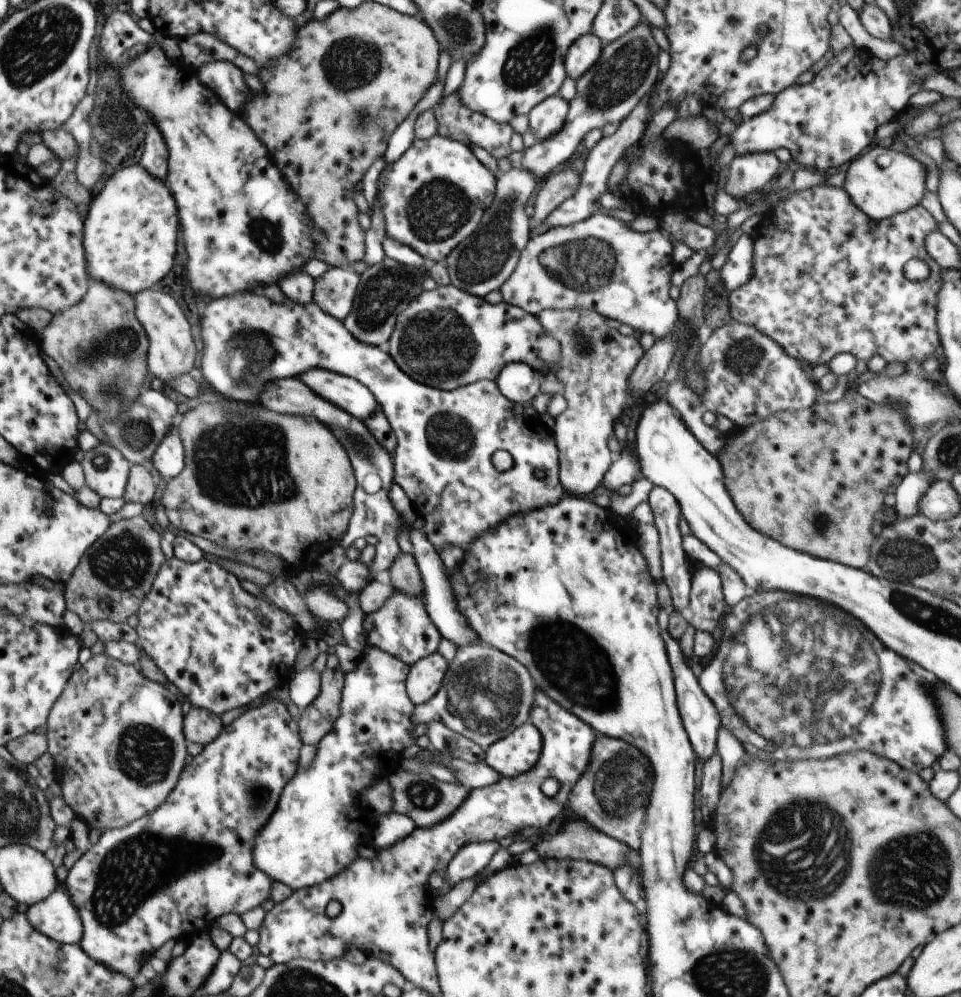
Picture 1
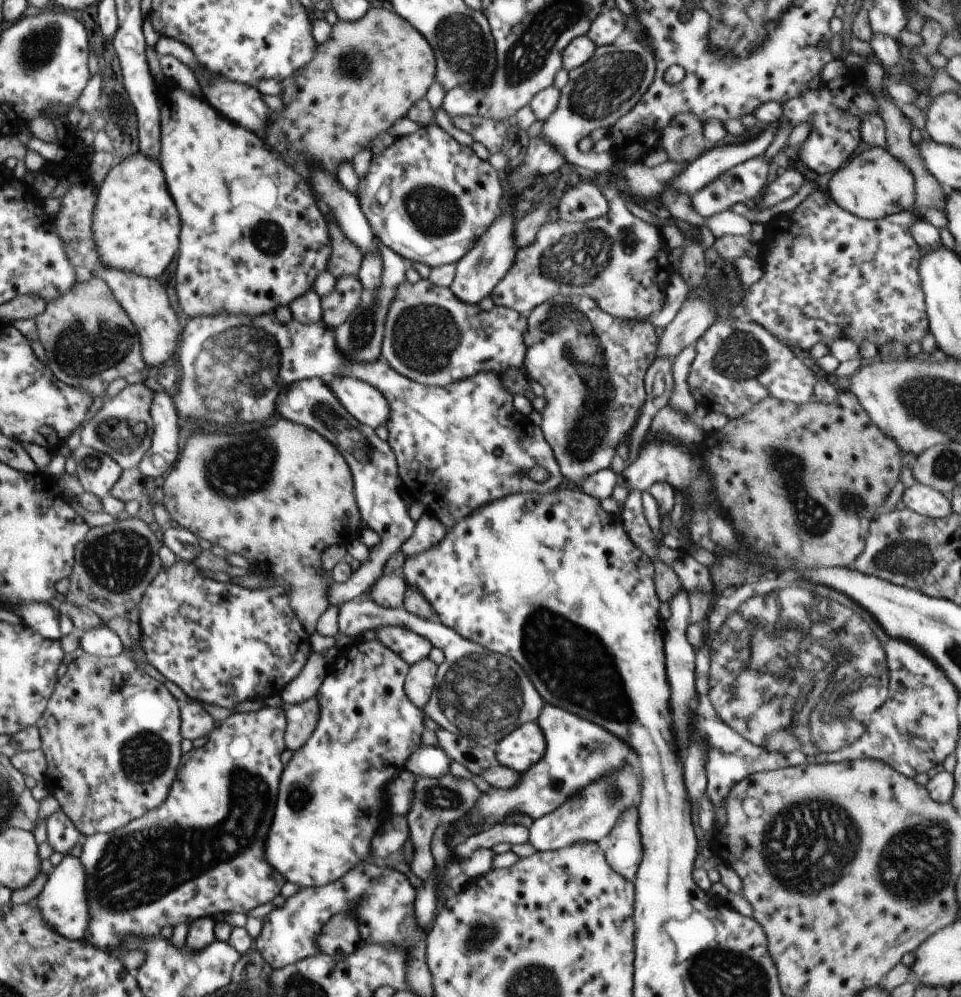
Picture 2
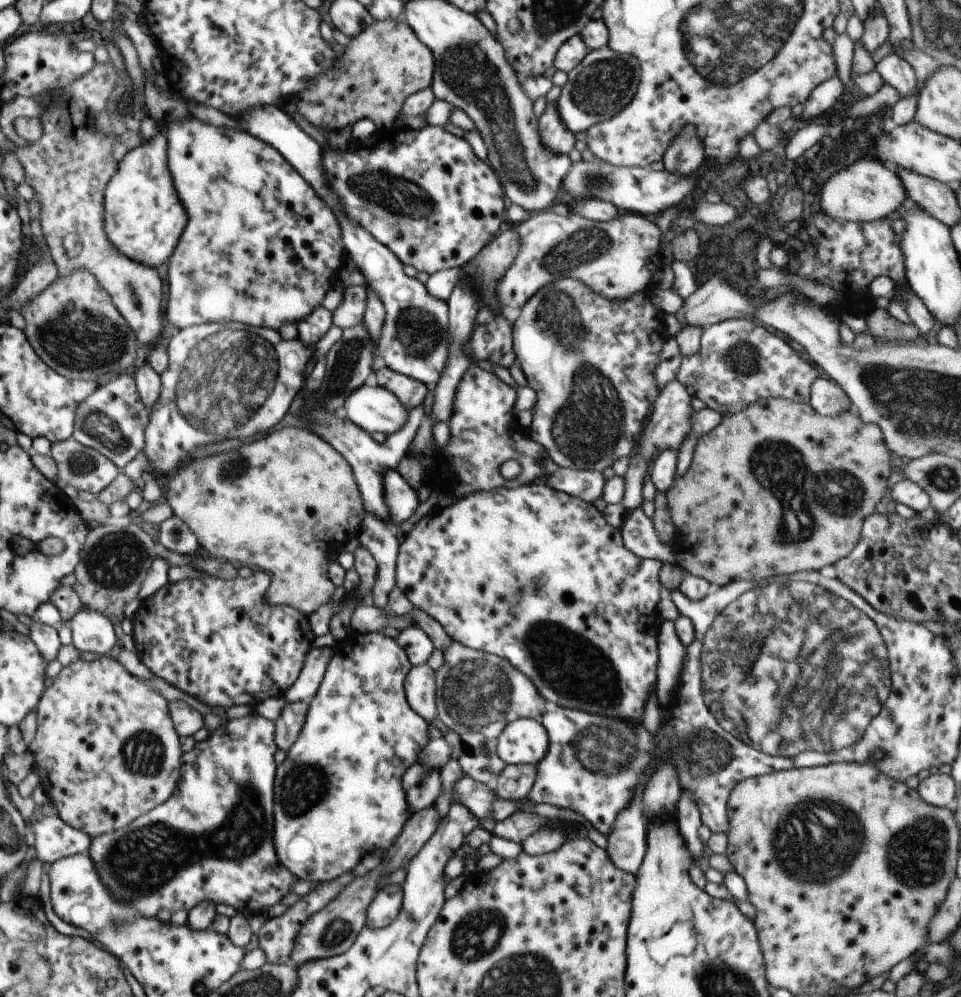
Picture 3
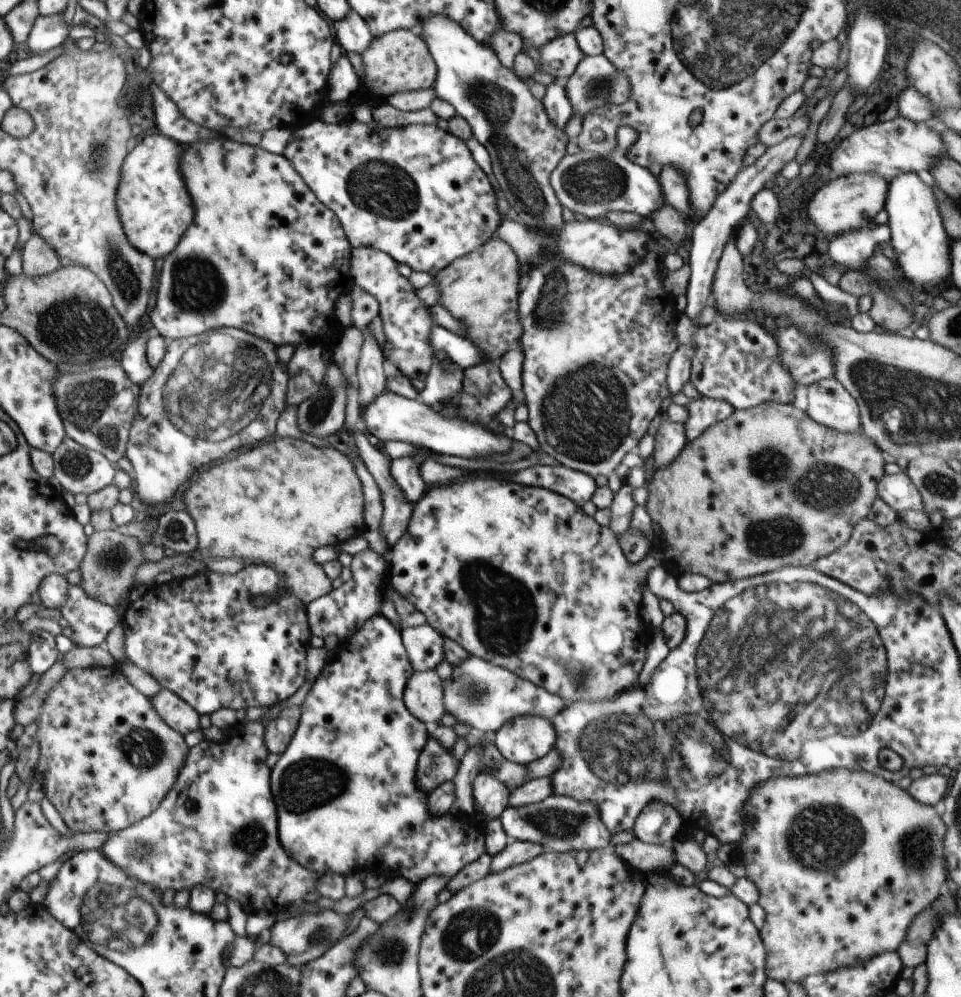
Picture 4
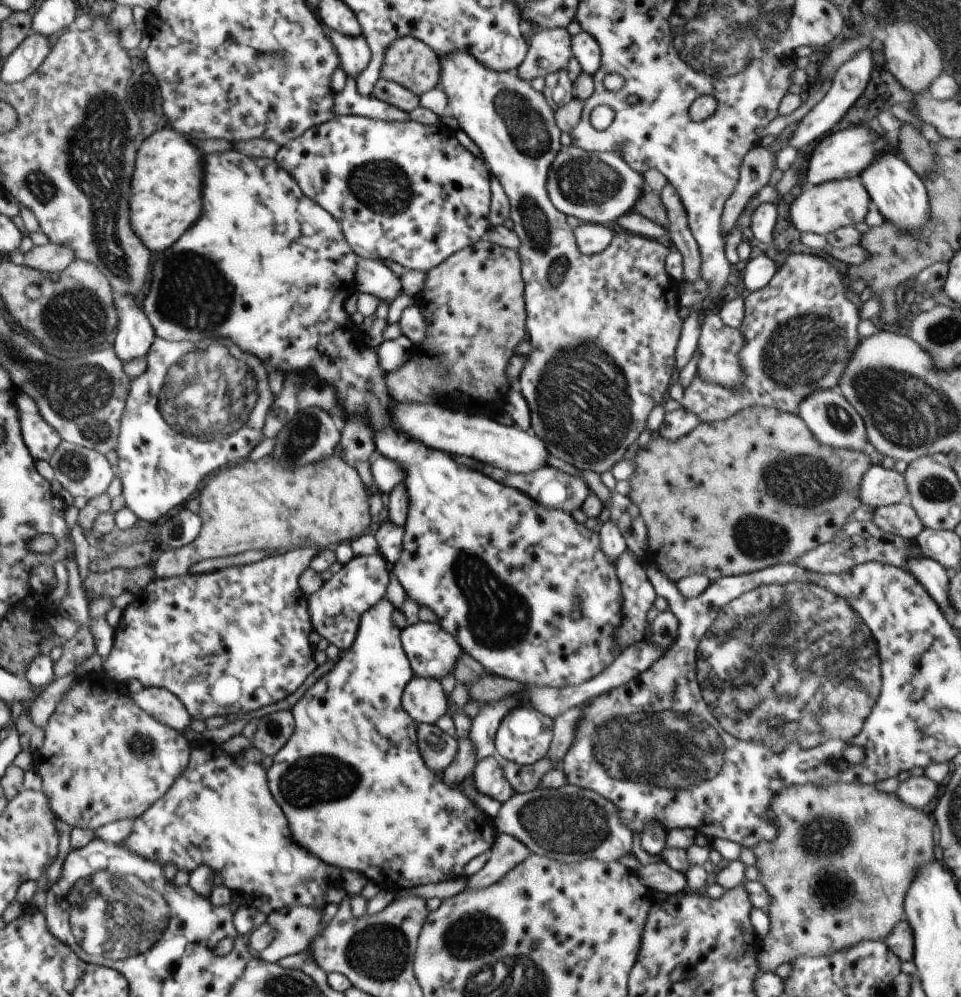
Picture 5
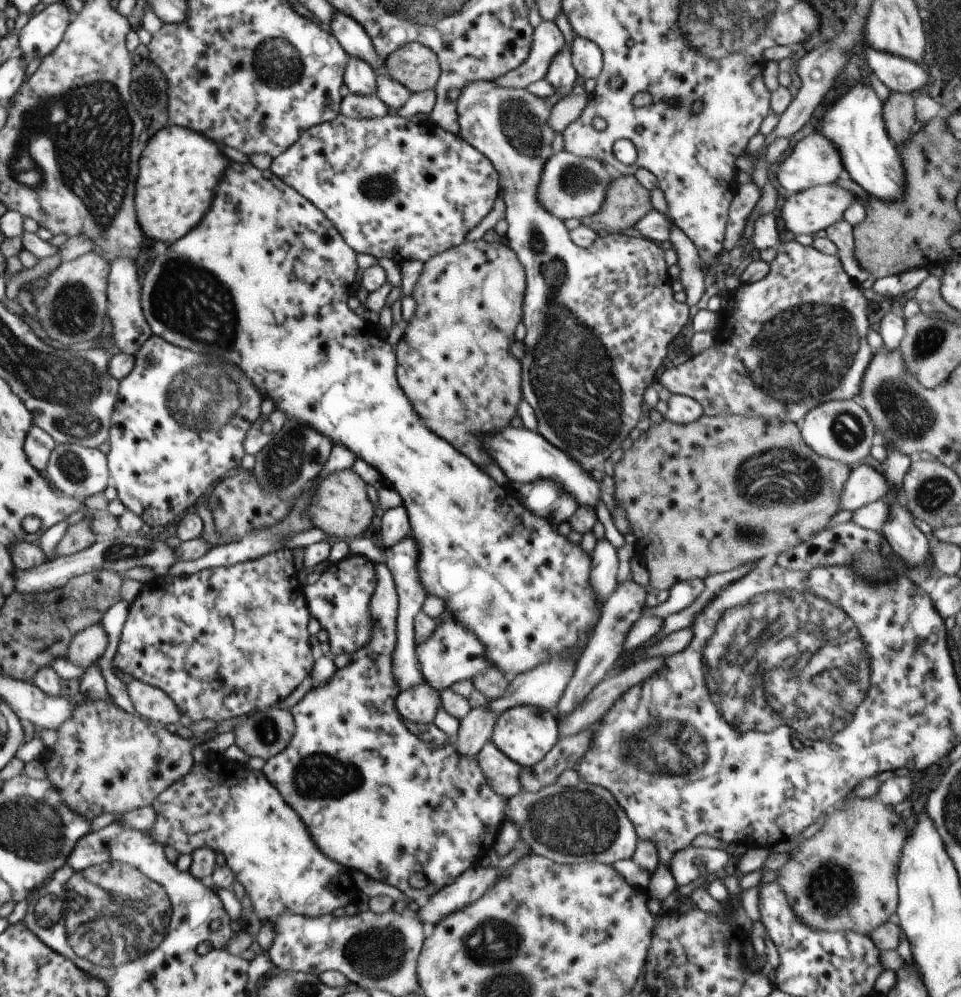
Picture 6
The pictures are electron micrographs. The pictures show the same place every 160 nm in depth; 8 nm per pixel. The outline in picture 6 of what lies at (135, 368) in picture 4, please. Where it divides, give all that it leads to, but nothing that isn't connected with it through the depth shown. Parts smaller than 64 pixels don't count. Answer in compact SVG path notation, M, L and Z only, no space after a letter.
M129 259L112 261L110 284L108 285L108 318L112 323L113 344L120 353L135 355L153 334L146 322L141 307L141 282L136 274L136 263Z

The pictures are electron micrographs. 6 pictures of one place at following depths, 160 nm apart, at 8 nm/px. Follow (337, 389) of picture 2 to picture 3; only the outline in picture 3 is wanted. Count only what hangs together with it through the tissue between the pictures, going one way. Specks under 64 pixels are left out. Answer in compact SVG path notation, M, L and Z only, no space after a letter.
M363 384L345 400L346 416L366 432L394 434L406 424L409 412L395 394L383 386Z

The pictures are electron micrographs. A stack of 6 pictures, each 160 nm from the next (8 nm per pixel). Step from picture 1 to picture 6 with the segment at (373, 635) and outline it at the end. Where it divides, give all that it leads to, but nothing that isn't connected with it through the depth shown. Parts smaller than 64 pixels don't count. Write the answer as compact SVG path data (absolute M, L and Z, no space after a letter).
M452 618L438 622L431 637L416 645L416 660L423 680L437 691L451 687L461 680L472 680L478 673L494 667L489 664L479 638Z

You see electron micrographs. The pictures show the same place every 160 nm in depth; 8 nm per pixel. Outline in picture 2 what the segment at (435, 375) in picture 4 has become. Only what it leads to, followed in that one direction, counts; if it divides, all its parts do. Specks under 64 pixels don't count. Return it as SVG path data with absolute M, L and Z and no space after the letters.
M319 378L296 381L277 396L276 408L282 417L295 423L308 426L328 439L344 457L353 476L355 497L361 516L362 530L370 529L380 537L370 556L343 583L332 581L327 588L330 605L357 599L368 594L373 584L383 575L384 566L390 556L397 552L414 532L415 521L408 515L409 507L401 493L402 480L398 476L397 458L392 447L382 440L375 429L357 421L334 396L330 387Z

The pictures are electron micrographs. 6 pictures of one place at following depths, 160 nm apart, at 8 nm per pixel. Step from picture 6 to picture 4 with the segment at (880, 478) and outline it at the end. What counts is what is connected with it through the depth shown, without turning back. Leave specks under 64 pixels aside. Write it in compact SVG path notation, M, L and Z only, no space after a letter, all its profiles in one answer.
M906 472L885 474L878 485L879 497L896 512L907 510L924 512L923 498Z

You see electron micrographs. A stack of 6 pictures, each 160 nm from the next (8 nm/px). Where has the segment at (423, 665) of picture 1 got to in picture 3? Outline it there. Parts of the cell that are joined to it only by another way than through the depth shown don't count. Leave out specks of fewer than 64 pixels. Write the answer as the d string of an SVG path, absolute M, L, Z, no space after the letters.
M427 662L412 667L403 683L405 697L412 710L428 723L437 718L435 670Z

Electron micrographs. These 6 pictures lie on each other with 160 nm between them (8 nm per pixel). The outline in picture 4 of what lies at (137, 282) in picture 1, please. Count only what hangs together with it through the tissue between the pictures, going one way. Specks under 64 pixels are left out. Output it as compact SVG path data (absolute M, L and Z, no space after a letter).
M157 132L138 142L138 146L128 154L128 162L123 162L123 181L120 185L120 218L124 218L124 234L136 250L147 254L149 257L162 260L167 254L172 253L178 246L186 228L194 222L194 208L192 200L186 192L184 180L180 176L180 159L182 147L175 139L168 138Z

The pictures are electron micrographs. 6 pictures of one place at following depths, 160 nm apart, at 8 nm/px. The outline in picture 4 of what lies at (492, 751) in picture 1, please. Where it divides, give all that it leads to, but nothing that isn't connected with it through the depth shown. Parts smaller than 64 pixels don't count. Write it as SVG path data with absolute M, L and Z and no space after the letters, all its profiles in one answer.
M524 715L506 722L491 739L504 758L527 765L555 748L556 731L549 719Z

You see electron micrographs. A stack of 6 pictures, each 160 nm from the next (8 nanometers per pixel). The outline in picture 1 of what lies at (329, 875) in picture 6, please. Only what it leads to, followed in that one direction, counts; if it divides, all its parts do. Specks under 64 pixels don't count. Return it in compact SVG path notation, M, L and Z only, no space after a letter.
M272 699L266 700L261 706L251 706L232 724L224 726L216 741L204 746L203 751L190 760L190 764L182 769L177 786L170 791L169 796L154 813L132 821L122 828L105 830L98 843L92 845L90 850L86 851L74 864L74 867L68 871L68 876L64 882L67 893L72 904L75 904L83 924L82 938L78 945L83 947L96 962L105 963L114 971L127 975L129 979L135 979L141 974L143 965L146 962L150 963L149 960L155 957L156 950L162 944L166 944L168 940L172 940L176 936L182 936L182 934L186 935L186 932L189 932L189 937L200 934L206 929L208 922L212 922L212 920L228 913L241 915L267 900L274 881L254 866L252 854L254 837L260 828L265 825L265 822L268 822L268 819L276 810L284 787L297 773L302 745L304 744L299 735L299 724L294 721L282 701Z

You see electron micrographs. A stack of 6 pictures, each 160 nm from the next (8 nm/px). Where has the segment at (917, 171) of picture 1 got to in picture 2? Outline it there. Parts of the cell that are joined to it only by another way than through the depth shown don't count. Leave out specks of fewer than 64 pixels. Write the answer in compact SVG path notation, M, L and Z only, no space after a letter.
M871 147L826 178L826 190L838 206L863 219L881 219L915 204L915 178L912 171L883 147Z

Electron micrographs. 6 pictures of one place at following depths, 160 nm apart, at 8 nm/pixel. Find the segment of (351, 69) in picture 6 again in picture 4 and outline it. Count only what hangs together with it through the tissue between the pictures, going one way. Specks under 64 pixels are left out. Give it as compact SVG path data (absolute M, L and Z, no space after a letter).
M350 9L347 17L334 22L336 29L335 42L340 44L343 53L357 52L362 54L373 39L366 21L356 12Z

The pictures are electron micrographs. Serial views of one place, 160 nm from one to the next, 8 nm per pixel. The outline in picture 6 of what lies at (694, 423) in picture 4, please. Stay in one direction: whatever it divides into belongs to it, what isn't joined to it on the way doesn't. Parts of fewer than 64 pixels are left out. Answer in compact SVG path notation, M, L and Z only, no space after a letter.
M796 240L785 242L777 249L776 258L769 264L769 273L762 280L747 285L741 284L734 292L733 309L728 313L723 309L722 312L717 312L719 318L718 336L714 345L681 365L670 369L664 368L658 375L657 386L665 386L673 394L693 398L702 405L704 415L729 414L745 417L769 417L795 423L801 421L812 407L818 406L820 403L834 399L852 399L856 394L859 394L862 375L873 355L872 348L866 341L866 335L870 330L870 322L868 315L866 315L868 302L861 292L861 287L843 269L838 255L822 254L813 245L806 246Z

